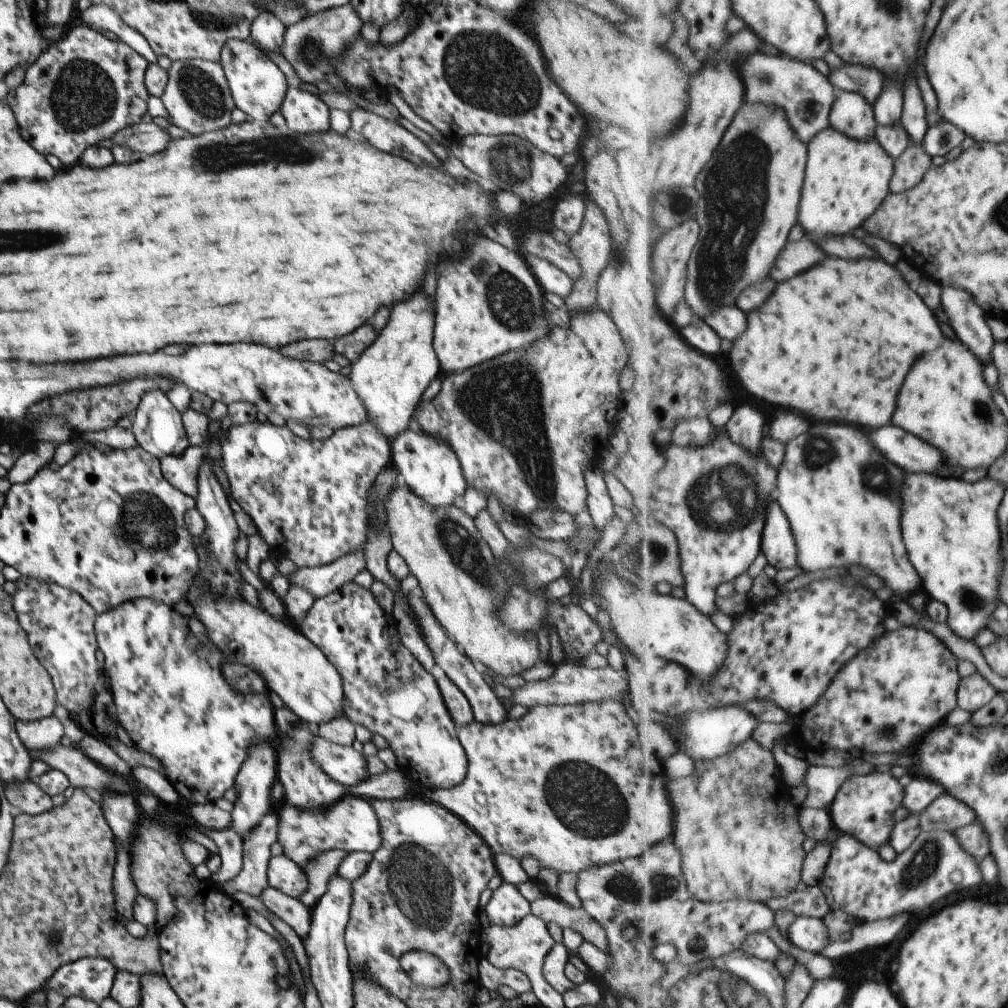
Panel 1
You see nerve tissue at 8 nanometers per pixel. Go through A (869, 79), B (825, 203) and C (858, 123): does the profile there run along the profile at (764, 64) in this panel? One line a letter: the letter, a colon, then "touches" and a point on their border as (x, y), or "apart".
A: touches (832, 84)
B: touches (819, 134)
C: touches (831, 108)

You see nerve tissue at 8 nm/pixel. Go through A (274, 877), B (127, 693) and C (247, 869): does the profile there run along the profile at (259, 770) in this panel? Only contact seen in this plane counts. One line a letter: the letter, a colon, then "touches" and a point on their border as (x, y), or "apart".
A: apart
B: touches (246, 755)
C: touches (255, 825)

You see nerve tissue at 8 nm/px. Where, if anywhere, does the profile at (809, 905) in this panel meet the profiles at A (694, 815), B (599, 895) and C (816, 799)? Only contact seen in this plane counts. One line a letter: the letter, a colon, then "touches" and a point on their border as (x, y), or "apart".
A: touches (779, 896)
B: touches (770, 908)
C: apart

